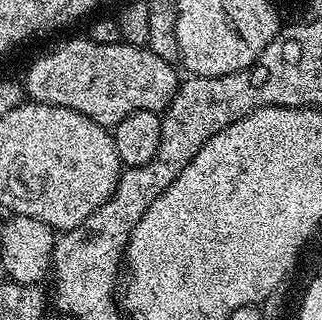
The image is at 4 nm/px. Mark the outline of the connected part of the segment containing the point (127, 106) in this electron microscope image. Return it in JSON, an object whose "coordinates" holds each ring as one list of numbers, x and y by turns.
{"coordinates":[[84,37,62,42,53,53,38,58,29,67,26,93,33,102,70,107,105,127,115,127,122,119,138,111,160,113,168,108,178,88,178,76,172,70,175,69,173,62,158,59,158,55,154,55,147,47,127,43,103,45]]}

